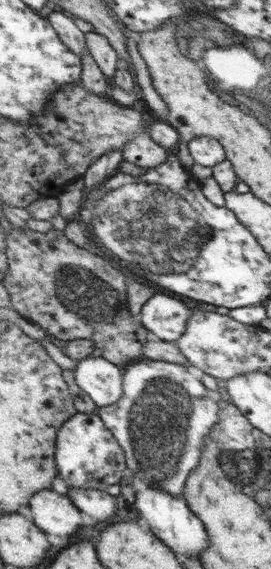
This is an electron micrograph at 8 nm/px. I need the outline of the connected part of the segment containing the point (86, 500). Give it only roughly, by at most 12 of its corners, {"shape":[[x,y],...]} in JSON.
{"shape":[[69,488],[76,508],[99,522],[112,522],[116,497],[106,491]]}

